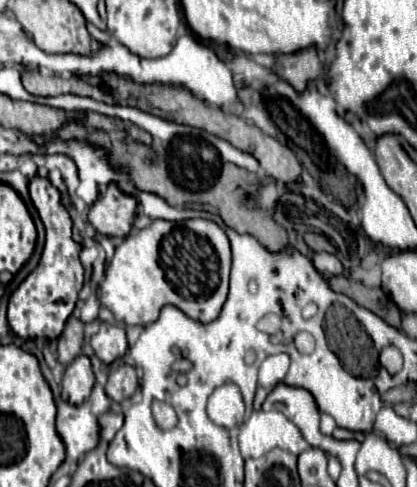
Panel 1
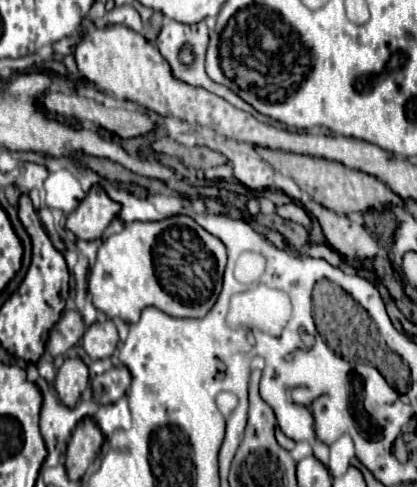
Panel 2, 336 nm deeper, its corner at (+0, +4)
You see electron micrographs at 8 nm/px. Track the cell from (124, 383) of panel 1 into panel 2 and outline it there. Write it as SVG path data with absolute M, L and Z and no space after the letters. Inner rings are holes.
M126 366L112 368L100 376L94 376L92 378L94 400L100 404L112 404L112 402L120 400L128 390L130 380L132 380L132 374Z

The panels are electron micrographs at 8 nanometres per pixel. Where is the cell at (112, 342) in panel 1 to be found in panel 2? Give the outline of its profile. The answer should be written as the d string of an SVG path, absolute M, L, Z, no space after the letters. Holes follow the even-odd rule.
M112 320L94 322L82 338L82 348L92 360L110 358L116 346L118 346L118 330Z

